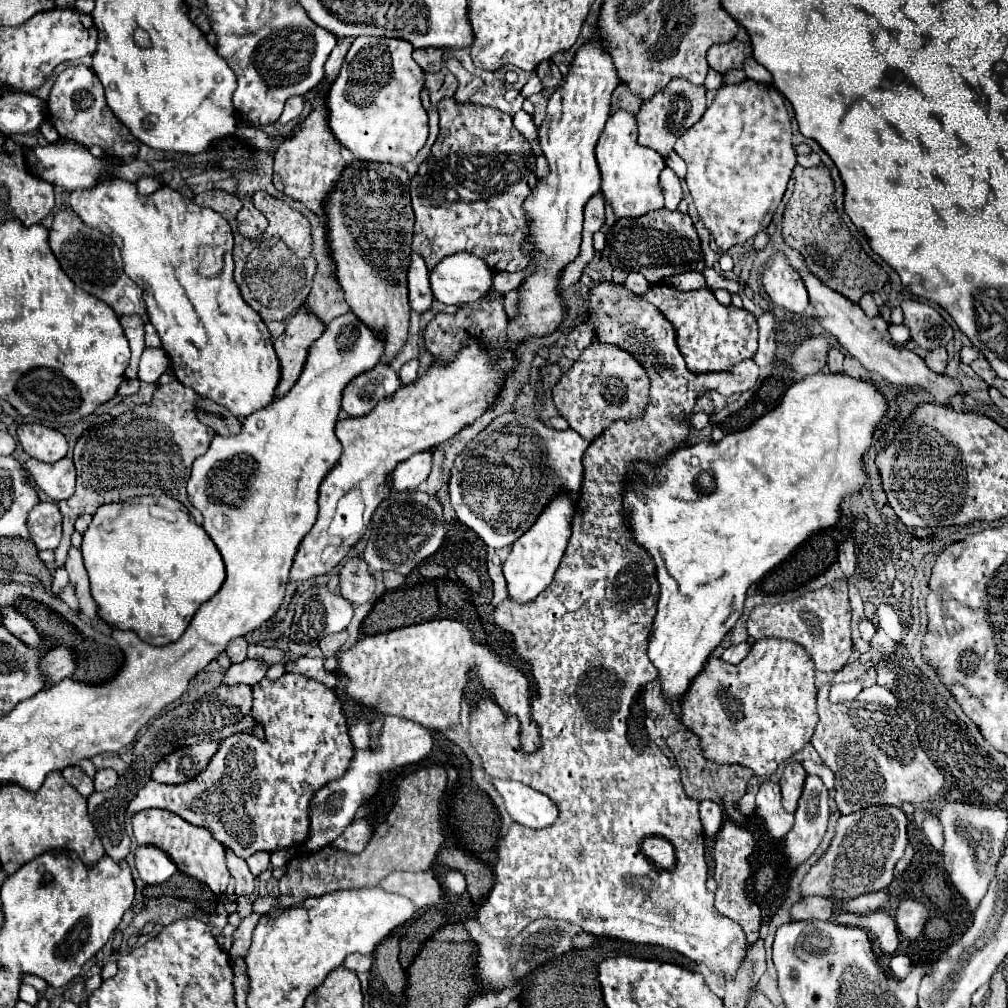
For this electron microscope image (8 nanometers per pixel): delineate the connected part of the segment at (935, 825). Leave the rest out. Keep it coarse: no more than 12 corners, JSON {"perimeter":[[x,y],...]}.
{"perimeter":[[925,814],[923,832],[935,850],[943,846],[943,830],[933,814]]}

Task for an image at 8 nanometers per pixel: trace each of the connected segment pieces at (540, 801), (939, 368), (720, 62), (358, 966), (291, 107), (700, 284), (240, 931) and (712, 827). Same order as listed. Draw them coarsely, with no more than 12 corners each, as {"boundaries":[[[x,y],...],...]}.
{"boundaries":[[[493,780],[511,818],[527,828],[547,828],[557,804],[515,780]],[[945,348],[929,352],[925,362],[935,368],[935,372],[945,372],[947,350]],[[715,44],[707,62],[717,72],[743,68],[745,44]],[[347,956],[343,966],[357,974],[367,972],[373,964],[371,956]],[[291,96],[277,124],[289,124],[303,114],[305,98]],[[683,272],[667,280],[677,290],[705,288],[701,272]],[[261,914],[241,920],[233,934],[229,954],[245,958],[251,946],[251,934]],[[701,802],[701,822],[707,836],[723,828],[723,810]]]}

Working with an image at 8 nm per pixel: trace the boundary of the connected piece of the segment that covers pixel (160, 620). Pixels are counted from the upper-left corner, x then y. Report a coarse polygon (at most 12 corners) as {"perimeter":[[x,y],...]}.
{"perimeter":[[143,504],[83,534],[101,618],[153,646],[225,582],[209,534]]}

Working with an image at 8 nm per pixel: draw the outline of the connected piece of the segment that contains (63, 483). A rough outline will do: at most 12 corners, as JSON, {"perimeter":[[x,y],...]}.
{"perimeter":[[29,458],[25,468],[55,502],[75,494],[71,458],[53,464]]}

